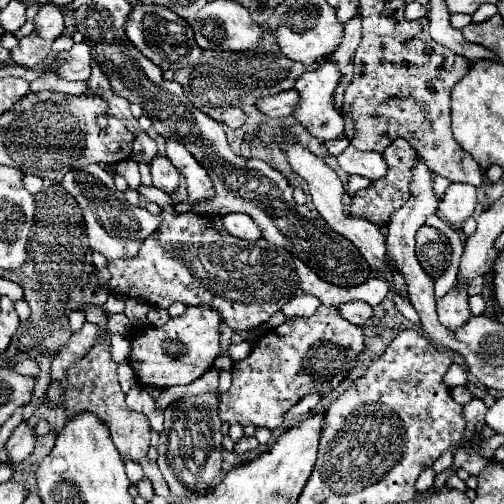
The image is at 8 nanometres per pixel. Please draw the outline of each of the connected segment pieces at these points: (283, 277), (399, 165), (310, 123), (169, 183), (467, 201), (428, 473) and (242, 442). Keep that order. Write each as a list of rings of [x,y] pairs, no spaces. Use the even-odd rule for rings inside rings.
[[[170,202],[166,206],[166,218],[154,236],[144,240],[138,256],[114,260],[108,268],[112,274],[110,290],[160,308],[168,308],[174,302],[188,306],[210,304],[232,330],[252,330],[268,322],[272,314],[280,312],[282,306],[298,294],[312,294],[324,306],[338,306],[350,300],[378,306],[388,294],[388,282],[382,278],[370,278],[352,288],[328,284],[302,260],[270,244],[266,238],[240,240],[226,232],[220,216],[198,216],[194,212],[176,214]]]
[[[394,140],[386,152],[382,154],[386,164],[388,164],[388,174],[380,180],[374,180],[368,188],[362,188],[356,192],[356,196],[352,198],[352,206],[350,206],[350,214],[364,218],[376,226],[384,226],[390,218],[390,214],[398,208],[404,206],[404,202],[410,196],[410,182],[412,182],[412,164],[416,164],[416,152],[414,148],[408,144],[408,140]]]
[[[326,60],[318,70],[302,74],[294,84],[294,88],[300,96],[300,108],[296,108],[296,112],[292,116],[318,140],[334,140],[344,134],[342,116],[332,106],[332,94],[334,94],[338,82],[340,82],[340,72],[338,72],[336,64],[332,60]]]
[[[156,156],[150,162],[150,172],[152,172],[152,186],[156,186],[164,192],[172,192],[178,188],[180,174],[166,156]]]
[[[450,184],[448,192],[438,206],[438,216],[454,226],[462,226],[462,222],[474,214],[476,208],[476,188],[470,184]]]
[[[432,467],[424,470],[415,484],[417,493],[423,493],[428,490],[433,485],[434,480],[435,474]]]
[[[242,436],[236,444],[234,444],[234,452],[236,454],[244,454],[246,450],[252,450],[258,446],[258,440],[254,436]]]

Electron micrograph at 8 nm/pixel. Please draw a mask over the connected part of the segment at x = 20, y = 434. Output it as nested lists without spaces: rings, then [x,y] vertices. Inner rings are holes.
[[[22,420],[22,424],[12,432],[12,436],[6,442],[8,454],[12,458],[12,462],[22,462],[30,456],[30,452],[34,450],[34,430],[30,426],[28,420]]]

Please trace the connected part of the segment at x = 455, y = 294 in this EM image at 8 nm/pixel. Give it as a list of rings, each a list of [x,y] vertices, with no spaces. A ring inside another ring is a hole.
[[[456,284],[444,298],[438,300],[438,318],[446,328],[456,330],[468,322],[470,316],[468,284]]]

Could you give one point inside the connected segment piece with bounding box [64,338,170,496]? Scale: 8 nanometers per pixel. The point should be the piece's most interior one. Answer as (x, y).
(92, 386)

